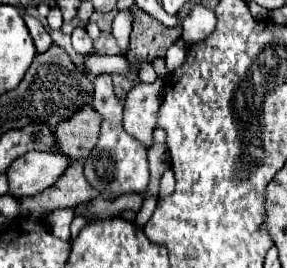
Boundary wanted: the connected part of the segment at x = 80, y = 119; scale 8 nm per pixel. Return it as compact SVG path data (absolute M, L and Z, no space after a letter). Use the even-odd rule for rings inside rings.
M84 107L68 121L56 125L56 143L64 155L82 161L94 149L100 137L100 113L92 107Z

